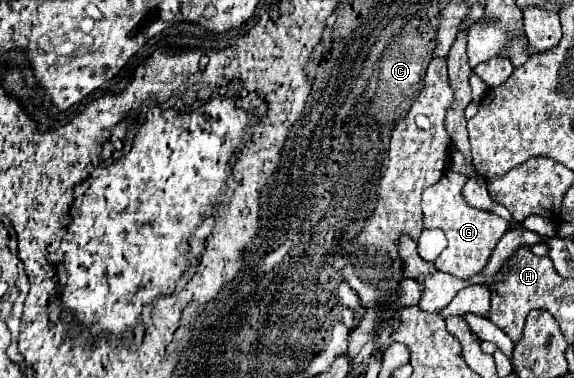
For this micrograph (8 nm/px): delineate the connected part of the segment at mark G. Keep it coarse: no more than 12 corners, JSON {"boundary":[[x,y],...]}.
{"boundary":[[464,174],[422,192],[424,230],[448,246],[436,270],[470,280],[488,264],[508,222],[462,198]]}

